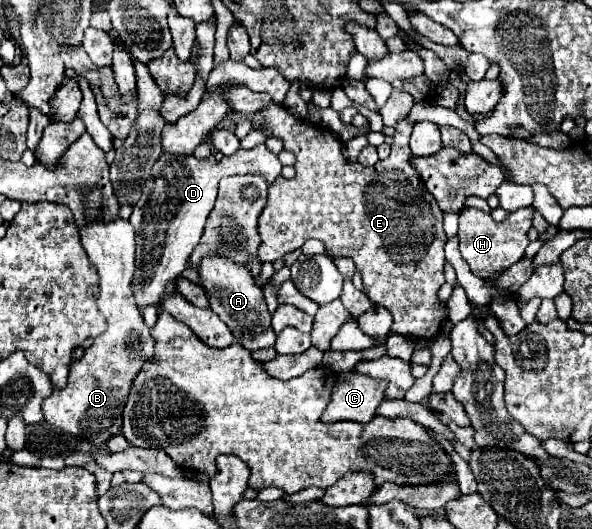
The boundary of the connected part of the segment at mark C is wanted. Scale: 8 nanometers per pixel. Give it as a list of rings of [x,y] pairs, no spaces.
[[[343,372],[333,388],[331,402],[327,404],[321,420],[323,422],[359,422],[367,424],[375,416],[375,408],[385,400],[385,380],[375,380],[371,376]]]

